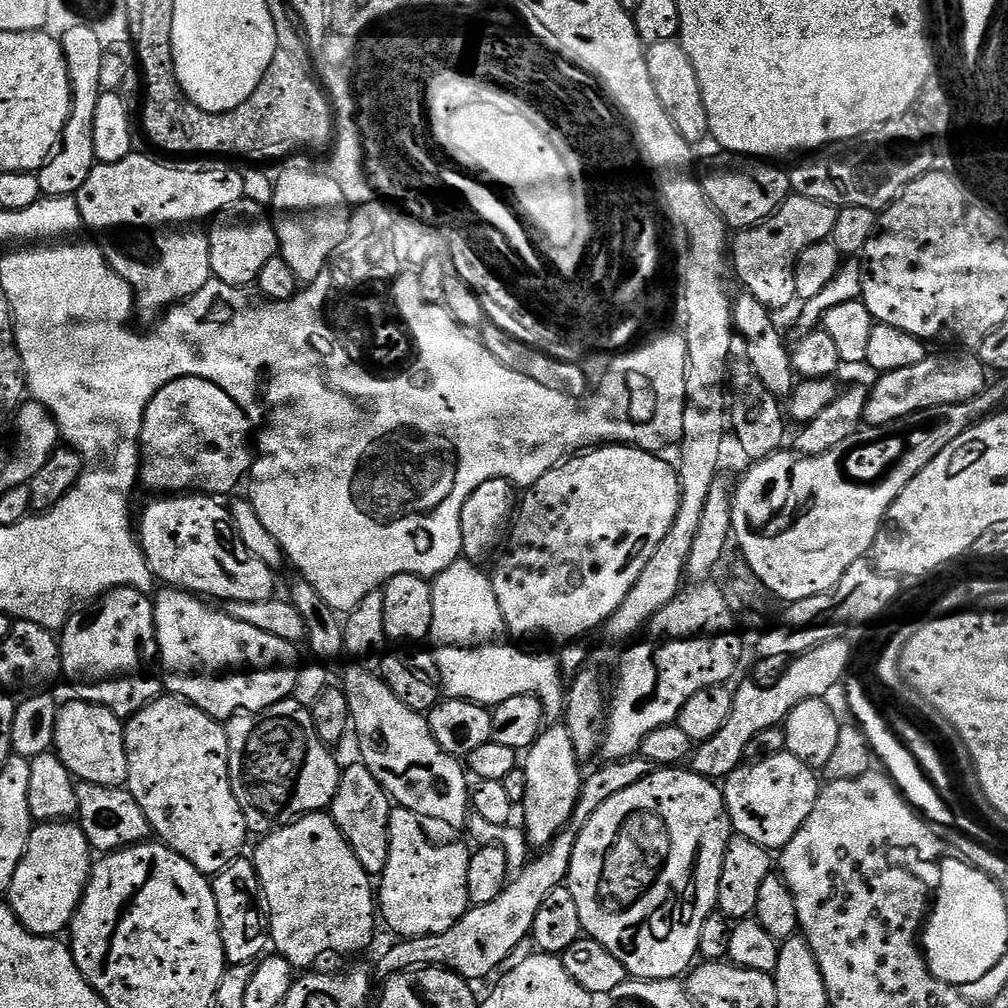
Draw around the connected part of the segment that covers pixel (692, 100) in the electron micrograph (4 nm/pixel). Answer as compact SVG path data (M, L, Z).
M679 39L670 42L654 42L646 48L646 70L650 70L650 82L654 82L654 90L658 94L658 102L662 102L662 110L670 114L670 122L686 138L686 142L699 146L709 139L706 106L702 102L702 86L698 82L698 74L694 74L694 66L686 50L682 50Z

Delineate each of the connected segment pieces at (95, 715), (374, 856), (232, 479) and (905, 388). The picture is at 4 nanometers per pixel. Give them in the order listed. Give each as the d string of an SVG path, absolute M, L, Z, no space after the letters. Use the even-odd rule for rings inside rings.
M72 698L69 704L61 703L58 722L54 726L54 751L77 781L111 788L123 788L127 785L124 724L121 717L103 704L92 704L89 700L79 698Z
M355 762L340 773L340 785L330 805L330 815L338 830L346 838L354 858L362 862L362 870L373 878L383 876L386 862L390 858L390 814L394 807L387 790L380 785L378 778L370 774L363 762Z
M183 376L158 390L146 406L140 435L140 479L152 494L203 494L224 498L227 492L245 483L254 463L254 425L248 416L206 376Z
M962 348L948 351L952 352L933 353L915 366L883 373L869 389L864 424L867 427L888 425L914 412L966 402L983 393L988 386L988 370L979 355Z

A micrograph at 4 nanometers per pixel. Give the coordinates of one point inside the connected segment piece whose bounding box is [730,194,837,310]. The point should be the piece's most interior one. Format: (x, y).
(764, 257)

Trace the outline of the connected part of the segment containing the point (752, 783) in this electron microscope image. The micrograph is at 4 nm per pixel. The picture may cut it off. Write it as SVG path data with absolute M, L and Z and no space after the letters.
M787 750L765 760L745 763L733 770L722 784L733 833L750 838L750 842L758 842L763 848L782 850L794 834L798 834L802 822L810 818L821 787L821 777L809 764Z

